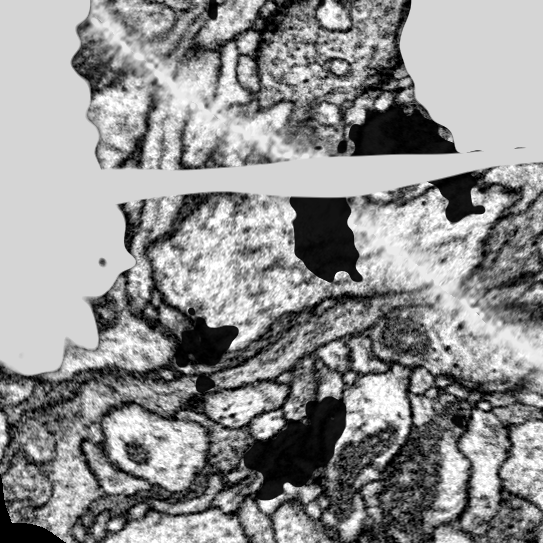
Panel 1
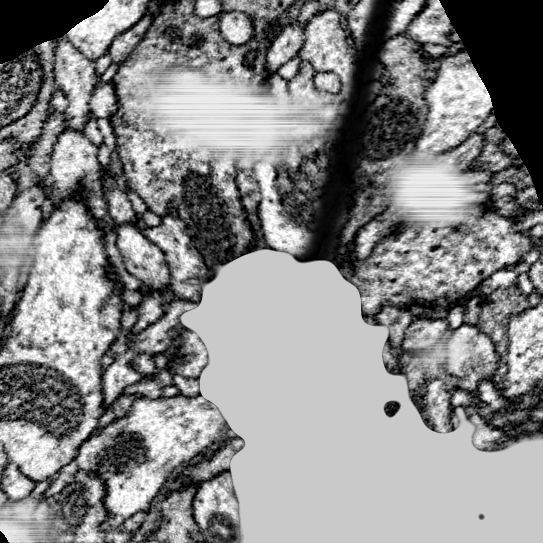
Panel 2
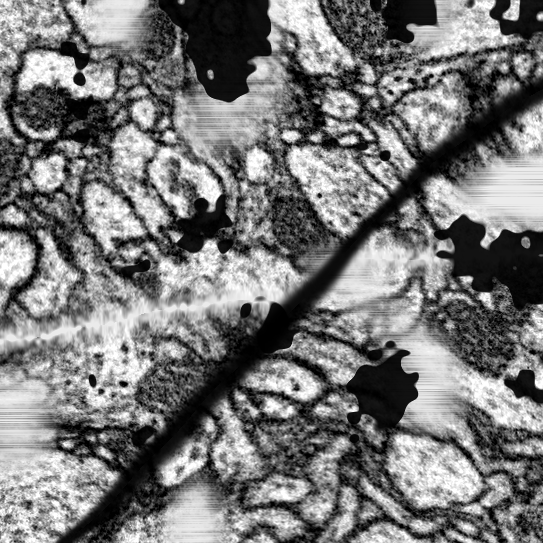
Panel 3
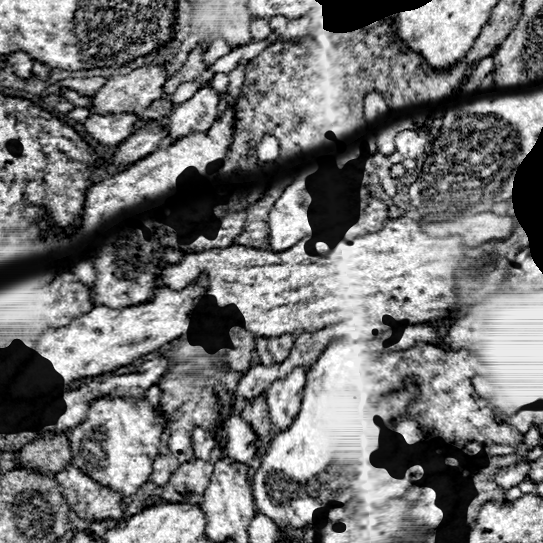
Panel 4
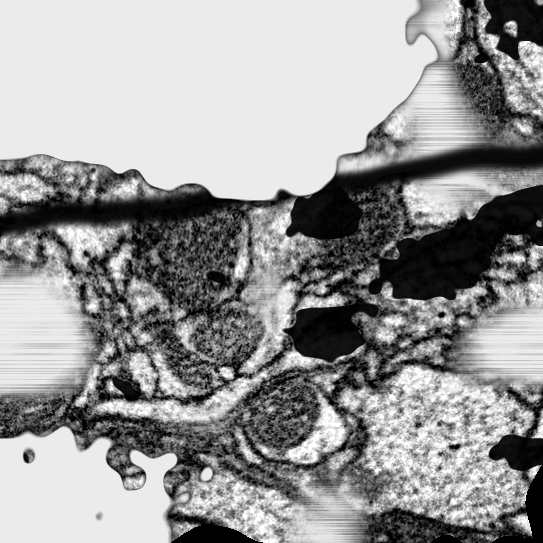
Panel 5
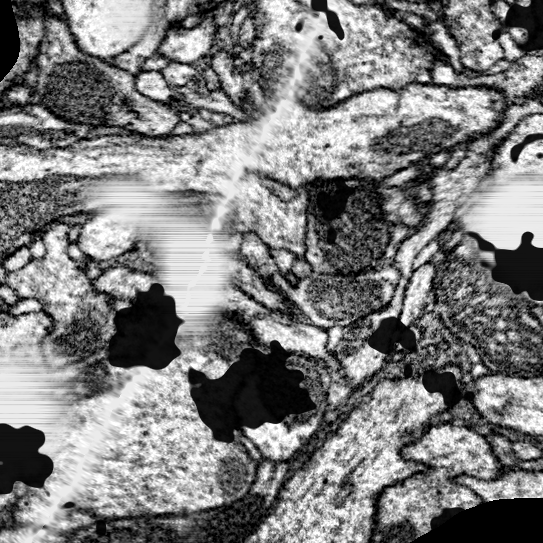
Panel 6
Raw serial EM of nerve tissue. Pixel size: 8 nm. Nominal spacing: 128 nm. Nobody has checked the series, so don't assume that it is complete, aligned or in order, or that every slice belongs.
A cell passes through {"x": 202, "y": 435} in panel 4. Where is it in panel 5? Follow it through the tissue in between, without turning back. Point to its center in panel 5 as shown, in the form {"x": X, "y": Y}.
{"x": 276, "y": 314}

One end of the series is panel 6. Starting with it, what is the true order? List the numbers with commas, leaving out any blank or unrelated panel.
6, 5, 3, 1, 2, 4

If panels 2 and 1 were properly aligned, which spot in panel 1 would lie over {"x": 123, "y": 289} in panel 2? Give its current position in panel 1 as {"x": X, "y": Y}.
{"x": 173, "y": 144}

